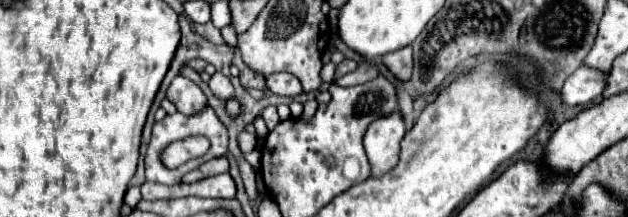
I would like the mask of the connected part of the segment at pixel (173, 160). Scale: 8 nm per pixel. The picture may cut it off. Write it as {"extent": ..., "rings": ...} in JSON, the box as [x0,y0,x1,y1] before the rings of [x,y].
{"extent":[160,135,210,169],"rings":[[[196,135],[196,137],[186,137],[186,139],[180,139],[180,141],[174,141],[170,143],[162,153],[160,153],[160,161],[164,167],[168,169],[174,169],[194,157],[202,157],[206,151],[208,151],[208,145],[210,141],[202,135]]]}

